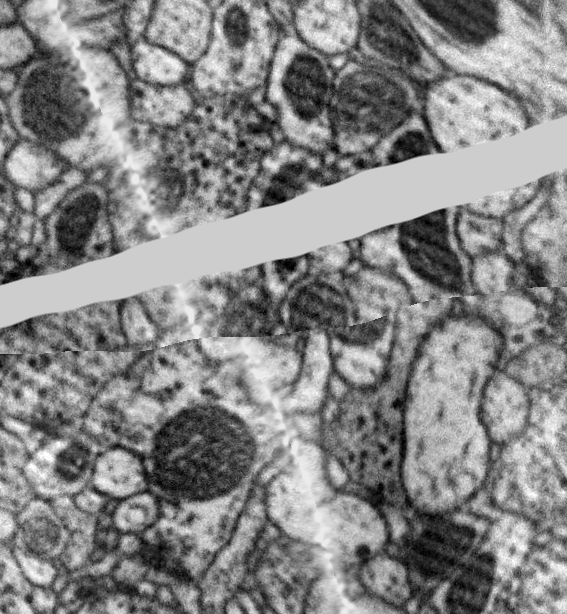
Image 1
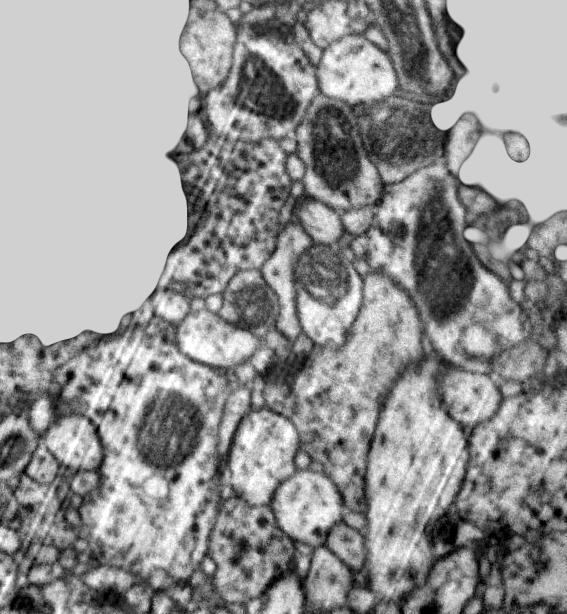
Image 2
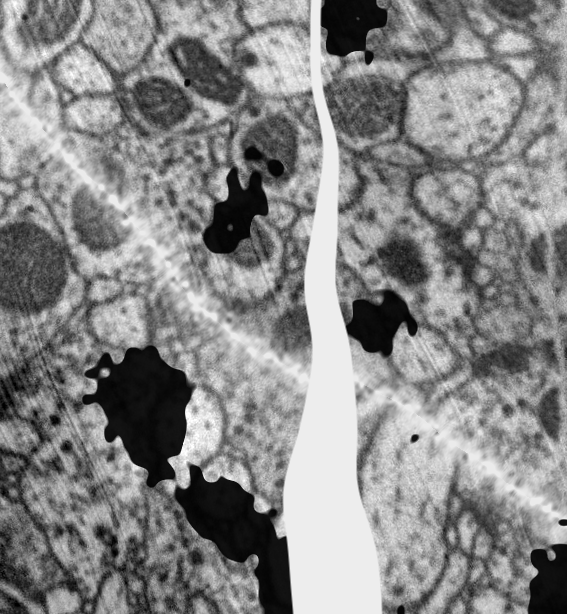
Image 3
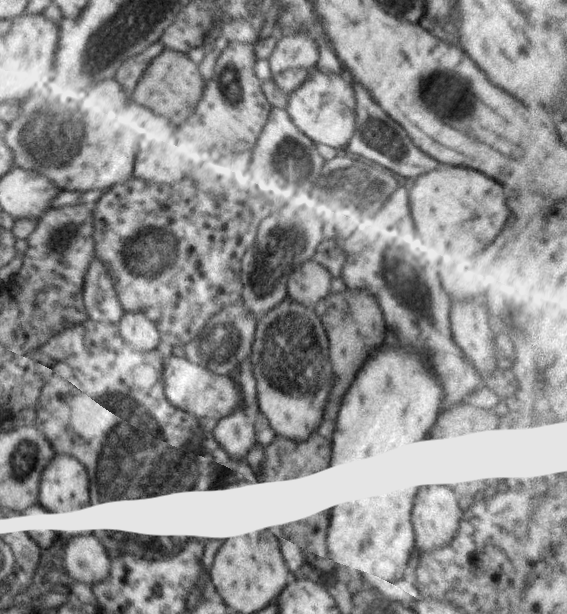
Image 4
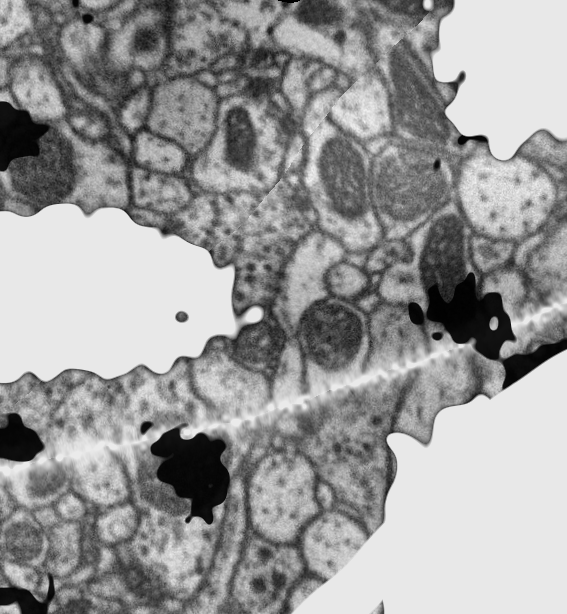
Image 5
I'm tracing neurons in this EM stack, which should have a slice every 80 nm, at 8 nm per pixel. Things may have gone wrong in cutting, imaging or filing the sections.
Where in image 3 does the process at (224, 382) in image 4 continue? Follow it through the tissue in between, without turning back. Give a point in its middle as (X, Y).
(124, 322)

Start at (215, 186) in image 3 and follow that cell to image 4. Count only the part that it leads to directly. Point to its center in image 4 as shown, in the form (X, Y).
(310, 284)

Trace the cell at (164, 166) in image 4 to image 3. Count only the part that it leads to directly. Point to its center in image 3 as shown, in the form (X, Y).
(96, 115)

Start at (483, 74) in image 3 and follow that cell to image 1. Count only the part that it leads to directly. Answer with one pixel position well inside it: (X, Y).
(476, 125)

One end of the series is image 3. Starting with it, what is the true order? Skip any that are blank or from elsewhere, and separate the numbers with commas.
3, 2, 5, 1, 4

